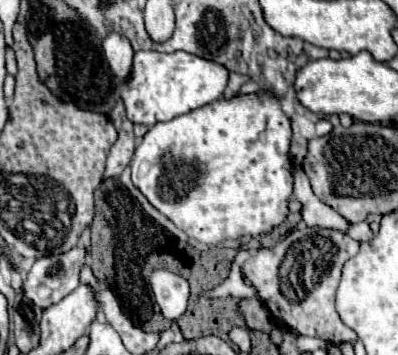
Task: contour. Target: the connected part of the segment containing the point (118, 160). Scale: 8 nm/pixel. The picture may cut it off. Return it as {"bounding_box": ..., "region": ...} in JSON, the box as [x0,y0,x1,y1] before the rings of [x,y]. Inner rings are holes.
{"bounding_box":[105,102,135,178],"region":[[[121,102],[111,110],[111,120],[119,132],[119,138],[115,146],[111,148],[105,164],[105,178],[117,178],[121,172],[129,166],[133,152],[135,152],[135,136],[133,136],[133,124],[125,116],[125,108]]]}

